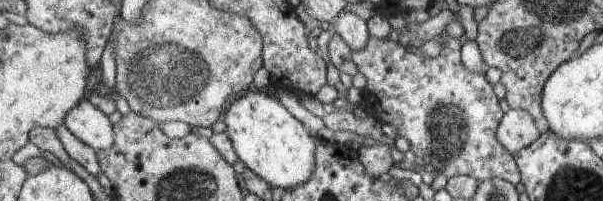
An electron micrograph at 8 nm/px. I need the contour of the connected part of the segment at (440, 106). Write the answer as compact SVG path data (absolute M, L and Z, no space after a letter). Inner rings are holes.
M446 33L441 35L441 51L435 57L419 56L407 51L399 41L393 42L387 37L378 39L369 37L367 47L361 51L353 51L353 61L366 78L365 90L369 97L377 97L373 101L379 105L379 113L383 122L395 125L393 129L401 138L407 138L412 150L417 156L431 157L431 166L436 167L447 178L455 176L473 176L481 181L489 179L505 179L513 185L520 182L520 170L509 149L497 137L501 120L504 118L503 109L499 105L499 97L493 91L493 85L485 79L485 73L473 73L461 63L461 41Z

